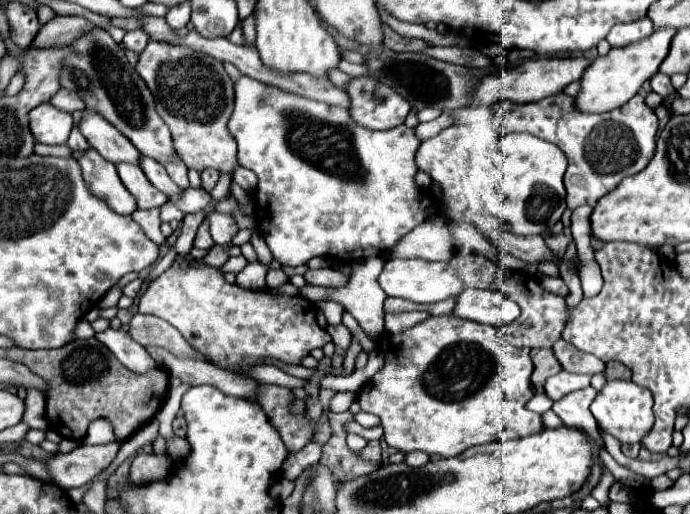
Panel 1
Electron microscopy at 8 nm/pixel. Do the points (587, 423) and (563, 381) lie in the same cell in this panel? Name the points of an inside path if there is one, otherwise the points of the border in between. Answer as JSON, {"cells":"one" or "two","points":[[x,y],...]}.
{"cells":"two","points":[[555,401],[559,400],[562,396],[565,396],[570,392],[581,390],[582,388],[587,388],[589,385],[591,385]]}

